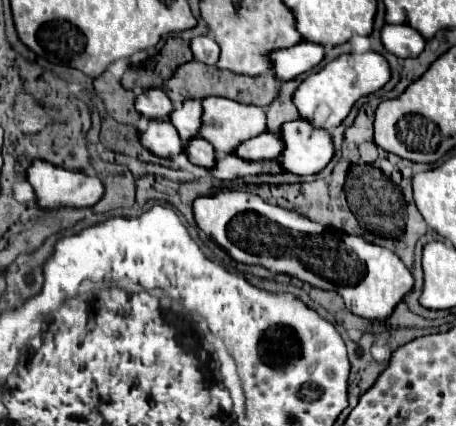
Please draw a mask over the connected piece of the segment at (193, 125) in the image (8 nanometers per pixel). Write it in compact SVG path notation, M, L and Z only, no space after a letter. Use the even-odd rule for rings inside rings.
M189 99L189 101L185 101L181 105L181 109L171 111L169 121L177 129L177 133L179 133L183 143L187 143L191 137L197 135L199 115L201 115L201 105L199 105L197 99Z

